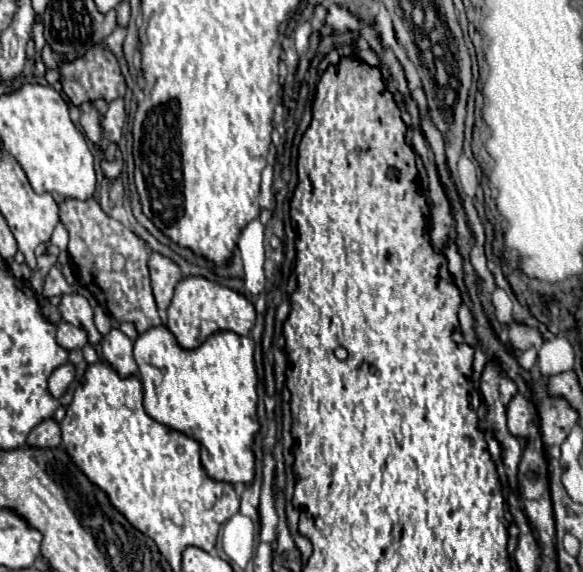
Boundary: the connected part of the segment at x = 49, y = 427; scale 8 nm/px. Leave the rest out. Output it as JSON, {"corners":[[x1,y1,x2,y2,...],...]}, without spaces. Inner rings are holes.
{"corners":[[55,418,43,420,41,424,37,424,37,428,33,428,33,432,27,438,29,446,41,446,41,448,53,448,61,444,61,430,59,430,59,422]]}

